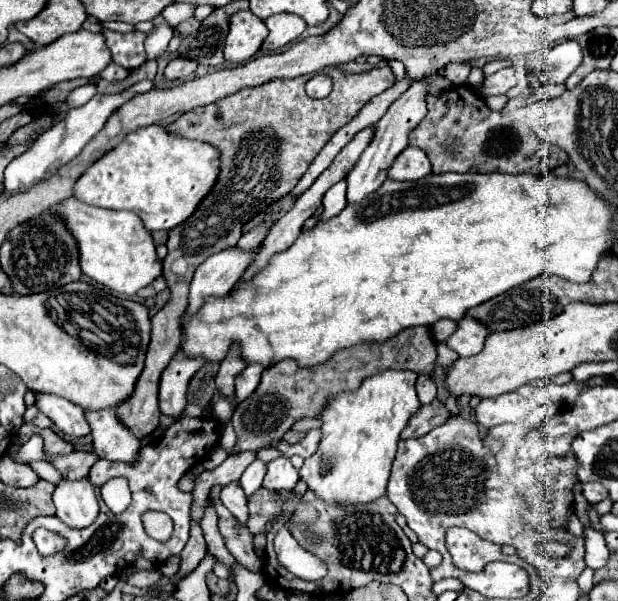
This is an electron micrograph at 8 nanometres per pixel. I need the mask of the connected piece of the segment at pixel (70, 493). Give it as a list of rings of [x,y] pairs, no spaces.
[[[86,476],[84,480],[62,480],[56,484],[52,502],[56,516],[70,528],[86,528],[98,516],[98,500],[94,484]]]

